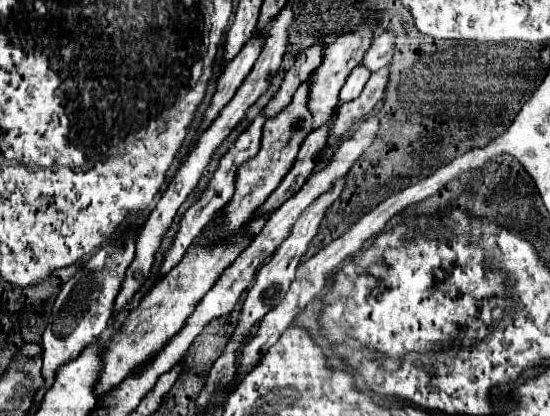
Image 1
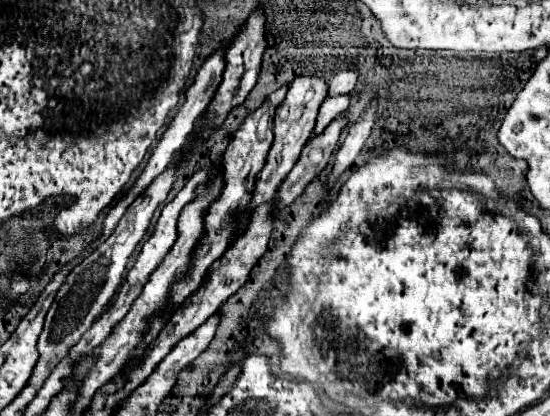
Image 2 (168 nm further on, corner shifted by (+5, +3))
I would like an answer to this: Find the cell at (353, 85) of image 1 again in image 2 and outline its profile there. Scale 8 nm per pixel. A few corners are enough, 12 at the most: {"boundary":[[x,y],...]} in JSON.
{"boundary":[[349,95],[329,97],[321,103],[309,139],[321,135],[333,117],[349,107]]}

